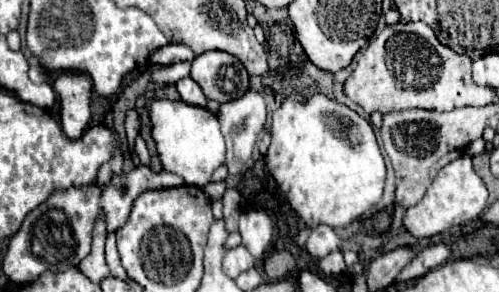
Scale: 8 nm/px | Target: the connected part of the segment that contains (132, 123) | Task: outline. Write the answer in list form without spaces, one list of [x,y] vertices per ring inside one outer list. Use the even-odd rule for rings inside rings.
[[[129,109],[127,111],[127,117],[125,117],[125,129],[127,129],[127,141],[133,143],[135,137],[139,135],[139,115],[135,109]]]

